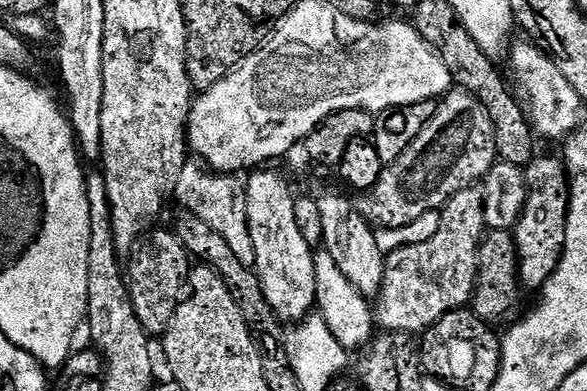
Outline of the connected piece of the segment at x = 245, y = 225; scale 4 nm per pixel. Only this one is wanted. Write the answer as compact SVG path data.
M186 162L183 166L183 174L179 174L179 182L175 186L173 196L175 200L185 207L184 211L188 215L199 218L211 226L211 230L216 230L218 234L231 246L235 258L243 262L243 266L253 268L255 262L255 242L251 238L251 226L249 225L249 215L247 214L247 188L241 184L236 175L224 175L219 172L210 171L209 168L200 163Z

